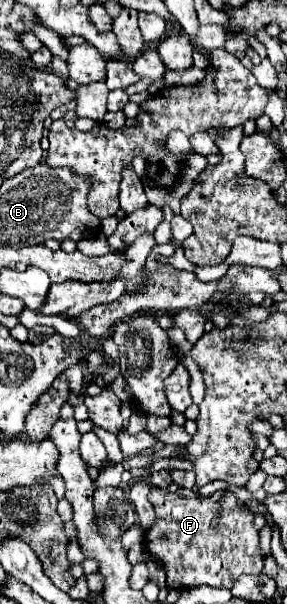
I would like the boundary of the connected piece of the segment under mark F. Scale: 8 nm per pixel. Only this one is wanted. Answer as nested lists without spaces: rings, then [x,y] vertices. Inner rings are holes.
[[[152,488],[148,494],[156,510],[156,522],[146,530],[146,548],[166,566],[168,588],[214,586],[232,588],[242,574],[260,574],[264,558],[258,548],[258,530],[252,524],[252,514],[236,504],[236,495],[218,490],[211,496],[201,496],[190,488],[168,492]]]

